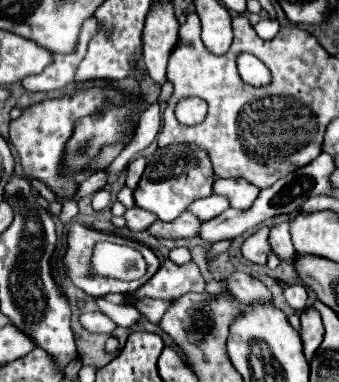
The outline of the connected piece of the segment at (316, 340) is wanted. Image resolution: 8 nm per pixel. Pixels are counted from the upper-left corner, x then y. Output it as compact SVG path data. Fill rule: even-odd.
M307 308L307 312L301 312L301 332L299 334L303 340L303 352L307 360L311 360L323 340L323 318L319 316L319 310Z

